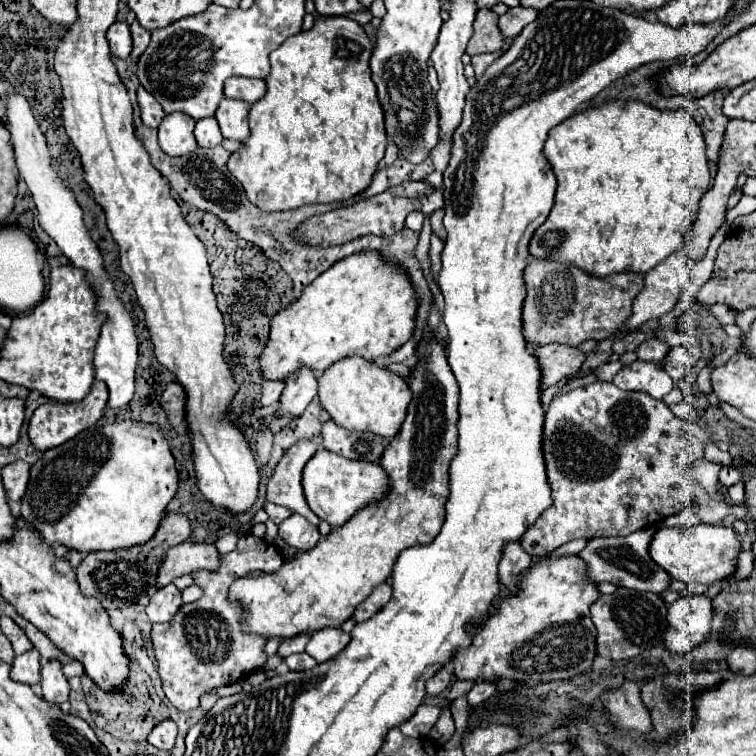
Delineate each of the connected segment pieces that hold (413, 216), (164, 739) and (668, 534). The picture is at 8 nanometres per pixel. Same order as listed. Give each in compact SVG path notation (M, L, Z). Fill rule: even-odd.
M415 210L415 212L411 212L411 214L405 218L405 228L413 230L413 232L419 232L421 226L423 226L423 212Z
M165 720L157 728L151 730L147 740L159 750L171 750L175 744L175 736L177 736L177 726L171 720Z
M699 524L693 528L661 528L657 530L649 552L651 552L651 558L663 570L667 570L671 578L685 582L687 586L693 586L693 584L711 586L733 578L737 570L737 556L741 552L741 542L735 530L725 526Z

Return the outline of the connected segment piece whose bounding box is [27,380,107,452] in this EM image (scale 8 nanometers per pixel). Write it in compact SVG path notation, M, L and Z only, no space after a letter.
M99 380L93 382L89 394L81 400L81 402L73 402L73 404L61 404L61 402L47 402L43 406L39 406L35 410L35 414L31 416L31 422L29 422L29 440L31 444L35 446L35 450L49 450L49 448L55 448L67 440L71 440L75 434L95 426L95 422L103 416L103 410L107 406L107 386Z

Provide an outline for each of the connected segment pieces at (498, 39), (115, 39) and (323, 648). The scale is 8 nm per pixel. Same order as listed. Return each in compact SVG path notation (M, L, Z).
M481 8L475 16L475 34L467 44L467 54L475 56L475 54L483 54L483 52L497 52L503 46L503 36L499 34L499 28L495 26L497 22L497 14L493 10Z
M115 22L107 30L107 40L111 46L111 54L117 58L127 60L131 54L131 32L129 32L129 22Z
M323 628L319 632L313 632L309 642L307 642L307 654L315 658L319 664L335 658L347 644L349 644L349 634L337 628Z

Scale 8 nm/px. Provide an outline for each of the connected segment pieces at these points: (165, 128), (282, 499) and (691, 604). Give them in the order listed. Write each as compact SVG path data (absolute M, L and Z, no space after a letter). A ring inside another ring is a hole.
M183 112L167 114L159 126L159 144L169 156L183 156L197 150L193 136L195 120Z
M299 440L295 442L285 456L279 460L273 478L267 482L267 502L291 508L293 512L305 516L311 524L319 526L319 518L307 506L303 486L301 486L301 472L309 458L317 452L317 444L313 440Z
M705 596L679 598L667 608L667 630L663 644L669 652L685 656L693 652L709 634L713 606Z

